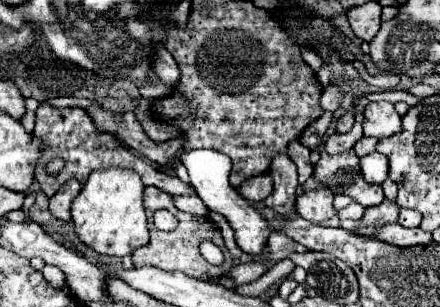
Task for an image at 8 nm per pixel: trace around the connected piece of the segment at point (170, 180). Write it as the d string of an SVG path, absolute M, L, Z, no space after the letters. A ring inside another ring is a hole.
M41 103L39 109L37 109L37 123L35 123L33 135L43 139L43 143L45 143L45 149L43 149L41 159L37 163L35 179L37 179L41 191L47 197L53 197L59 191L59 187L65 181L69 181L69 179L77 179L81 185L85 185L87 177L93 171L97 171L97 169L111 169L111 167L133 169L135 173L139 173L139 177L141 177L145 187L151 185L151 187L157 187L157 189L161 189L161 191L165 191L169 195L193 195L195 193L195 189L187 187L179 177L167 175L163 171L157 171L151 165L147 165L143 159L135 157L129 147L125 147L119 139L115 139L115 135L99 131L95 127L93 119L87 115L87 111L81 109L81 107L53 107L53 105ZM55 157L61 157L65 161L65 167L55 177L51 177L47 173L47 163L51 159L55 159Z

